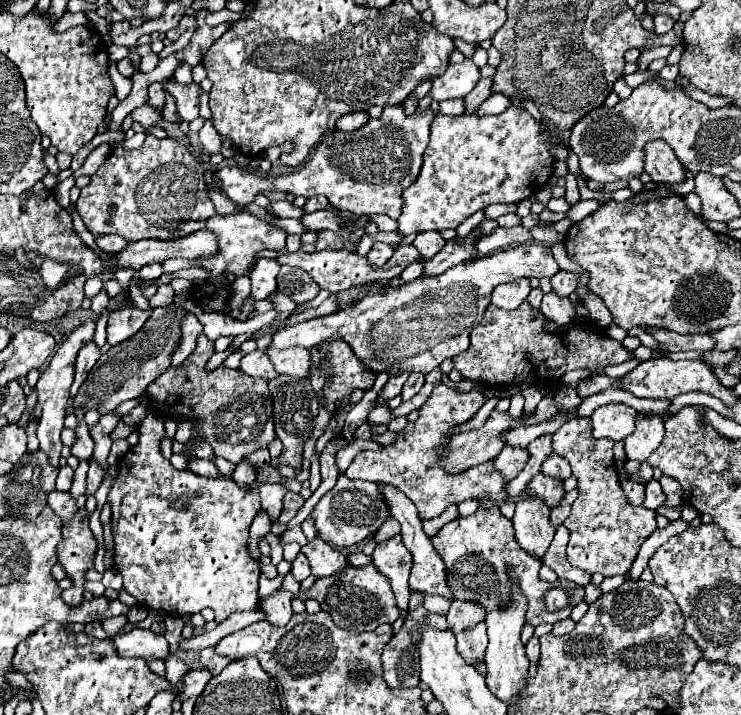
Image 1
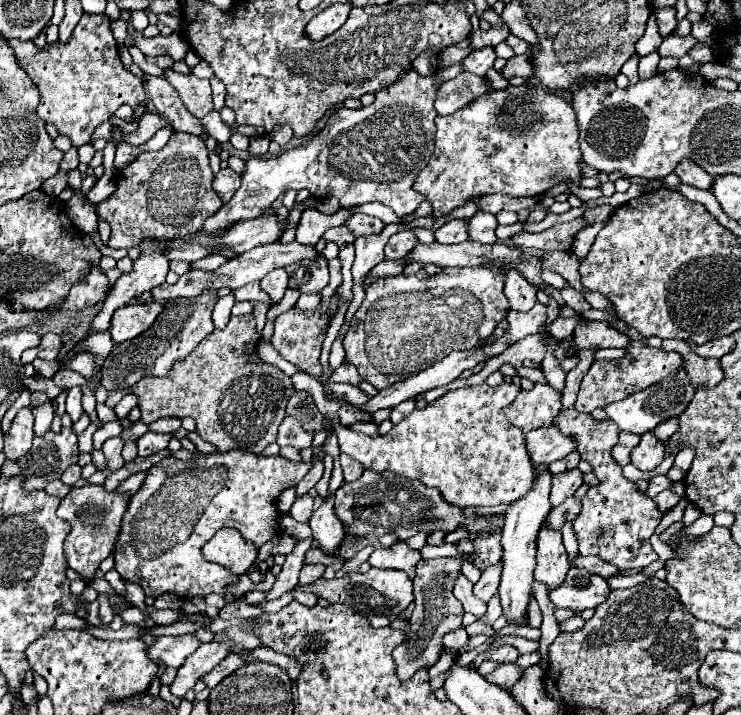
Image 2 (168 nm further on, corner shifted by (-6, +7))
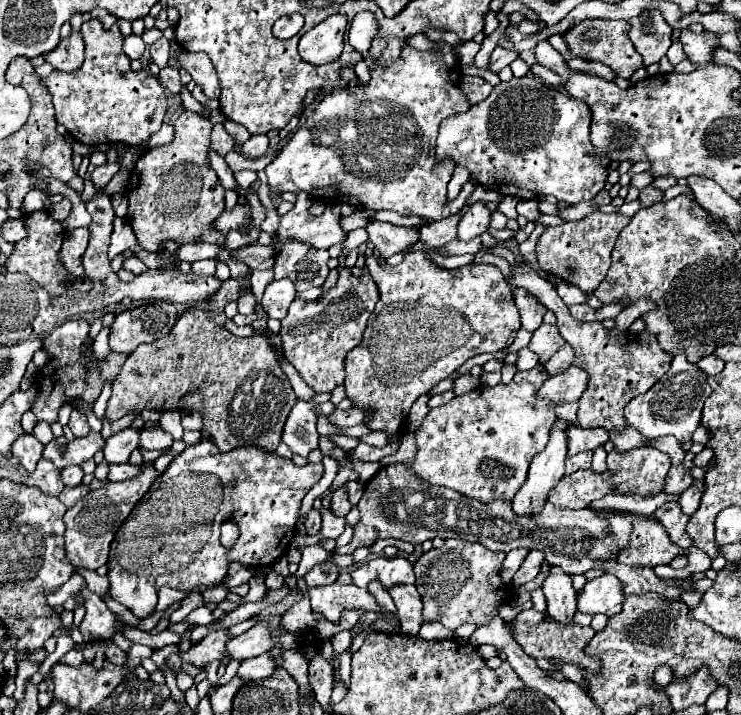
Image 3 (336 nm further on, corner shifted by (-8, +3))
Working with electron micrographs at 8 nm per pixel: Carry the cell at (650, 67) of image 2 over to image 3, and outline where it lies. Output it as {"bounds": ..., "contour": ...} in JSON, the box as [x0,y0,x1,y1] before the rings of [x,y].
{"bounds":[630,10,672,66],"contour":[[[650,10],[648,14],[640,14],[632,18],[630,24],[632,24],[630,30],[632,42],[636,44],[636,50],[642,54],[644,66],[660,62],[672,44],[672,28],[662,18],[662,14]]]}

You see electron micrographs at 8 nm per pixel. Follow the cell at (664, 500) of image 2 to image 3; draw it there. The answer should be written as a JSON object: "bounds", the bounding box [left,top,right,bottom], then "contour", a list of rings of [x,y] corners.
{"bounds":[654,500,692,548],"contour":[[[670,500],[666,502],[662,508],[658,508],[654,512],[654,516],[664,524],[670,540],[680,546],[680,548],[690,548],[692,546],[692,540],[688,540],[688,534],[686,534],[686,524],[688,524],[688,516],[682,514],[680,510],[680,504],[676,500]]]}

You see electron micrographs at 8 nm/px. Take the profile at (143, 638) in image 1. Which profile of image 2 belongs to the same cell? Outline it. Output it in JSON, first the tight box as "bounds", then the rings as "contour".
{"bounds":[148,634,202,668],"contour":[[[182,634],[182,636],[160,636],[156,638],[154,646],[148,650],[148,656],[158,662],[162,660],[166,666],[180,668],[184,660],[198,650],[202,642],[194,634]]]}

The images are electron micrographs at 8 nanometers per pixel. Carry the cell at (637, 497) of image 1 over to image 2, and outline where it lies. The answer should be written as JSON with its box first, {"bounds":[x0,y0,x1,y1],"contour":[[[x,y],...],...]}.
{"bounds":[646,474,672,498],"contour":[[[666,474],[652,476],[652,478],[650,478],[650,486],[648,486],[646,494],[648,494],[650,498],[654,498],[656,494],[660,494],[660,492],[662,492],[662,490],[666,490],[666,488],[672,488],[672,480],[670,480]]]}

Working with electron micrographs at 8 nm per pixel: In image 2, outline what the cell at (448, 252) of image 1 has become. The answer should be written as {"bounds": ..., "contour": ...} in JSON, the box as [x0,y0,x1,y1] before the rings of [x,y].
{"bounds":[470,212,498,244],"contour":[[[478,212],[474,218],[470,218],[470,240],[482,242],[482,244],[494,244],[496,226],[498,226],[498,222],[496,222],[494,214]]]}

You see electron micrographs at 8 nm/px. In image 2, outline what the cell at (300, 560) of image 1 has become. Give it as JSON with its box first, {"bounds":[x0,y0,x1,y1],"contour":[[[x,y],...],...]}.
{"bounds":[298,564,326,586],"contour":[[[310,564],[310,566],[304,566],[304,568],[300,570],[300,580],[298,580],[298,582],[300,582],[302,586],[314,584],[318,578],[322,578],[324,570],[326,570],[326,566],[322,566],[322,564]]]}

